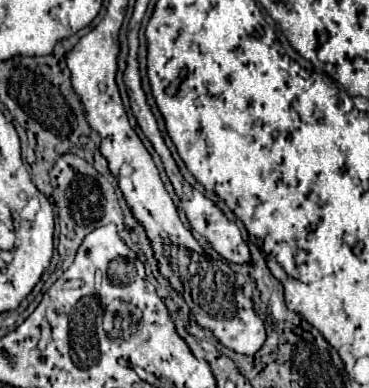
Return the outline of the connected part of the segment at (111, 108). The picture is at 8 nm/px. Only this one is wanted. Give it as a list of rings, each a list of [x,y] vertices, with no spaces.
[[[120,18],[102,20],[86,36],[82,36],[70,52],[66,52],[66,64],[72,74],[74,92],[82,98],[82,104],[86,106],[86,120],[90,122],[90,128],[100,134],[100,152],[108,160],[108,170],[118,180],[118,186],[132,210],[132,216],[146,230],[160,274],[168,278],[172,288],[186,300],[198,326],[212,330],[212,334],[226,348],[238,354],[256,354],[266,340],[262,320],[252,308],[240,308],[240,304],[236,302],[236,274],[232,272],[232,268],[228,264],[212,264],[210,258],[204,258],[206,254],[202,246],[180,222],[178,210],[160,180],[152,156],[148,154],[148,150],[128,122],[124,104],[114,82],[118,30]]]

